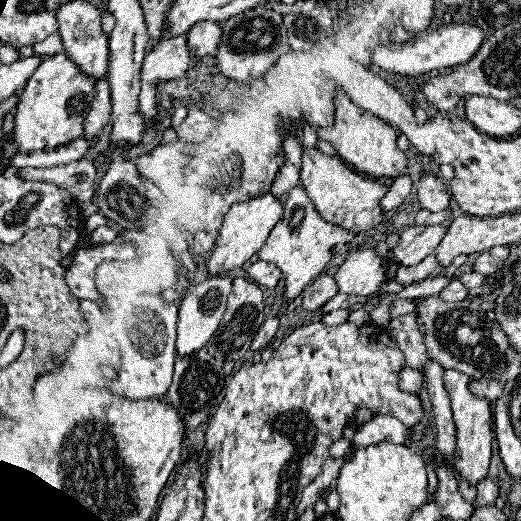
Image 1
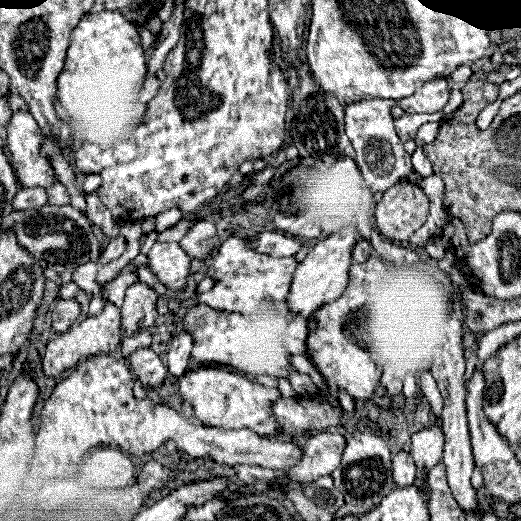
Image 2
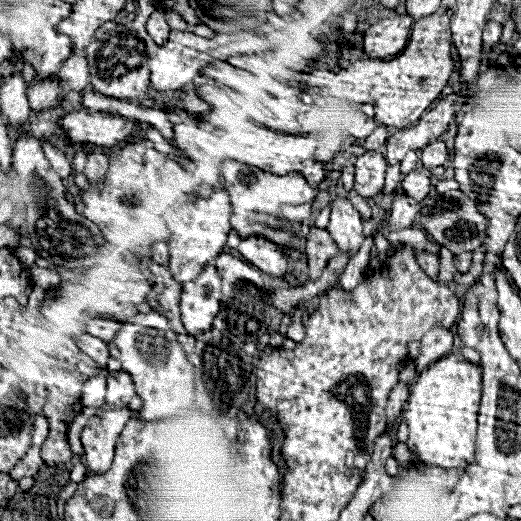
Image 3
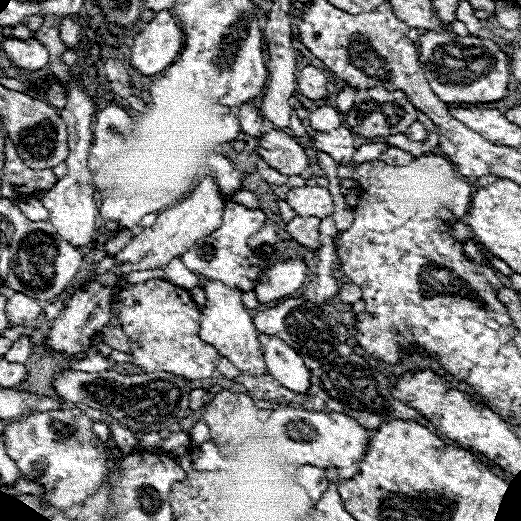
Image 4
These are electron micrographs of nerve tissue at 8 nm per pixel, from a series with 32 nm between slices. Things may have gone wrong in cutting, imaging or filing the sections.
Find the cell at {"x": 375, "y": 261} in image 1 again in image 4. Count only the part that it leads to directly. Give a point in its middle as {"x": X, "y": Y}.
{"x": 304, "y": 201}

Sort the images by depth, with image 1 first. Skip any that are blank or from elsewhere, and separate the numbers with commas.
1, 2, 3, 4

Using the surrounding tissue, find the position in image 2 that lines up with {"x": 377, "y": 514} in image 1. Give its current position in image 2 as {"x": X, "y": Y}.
{"x": 94, "y": 46}

